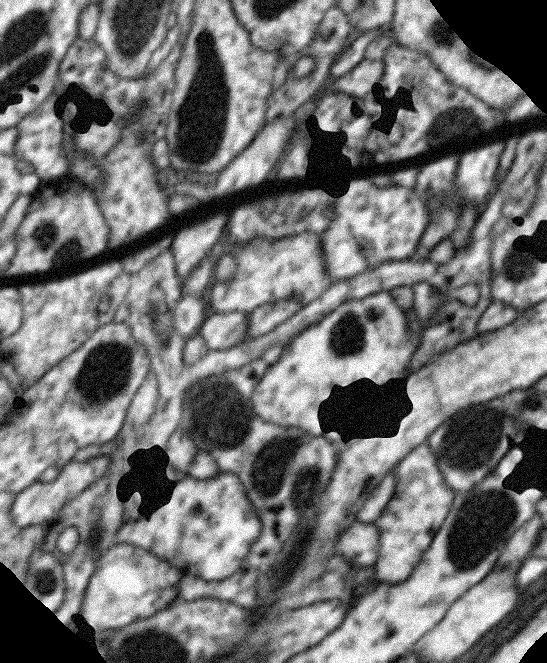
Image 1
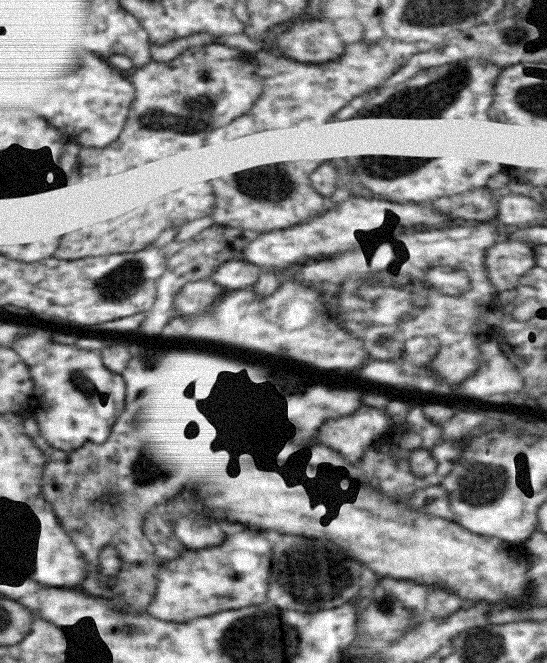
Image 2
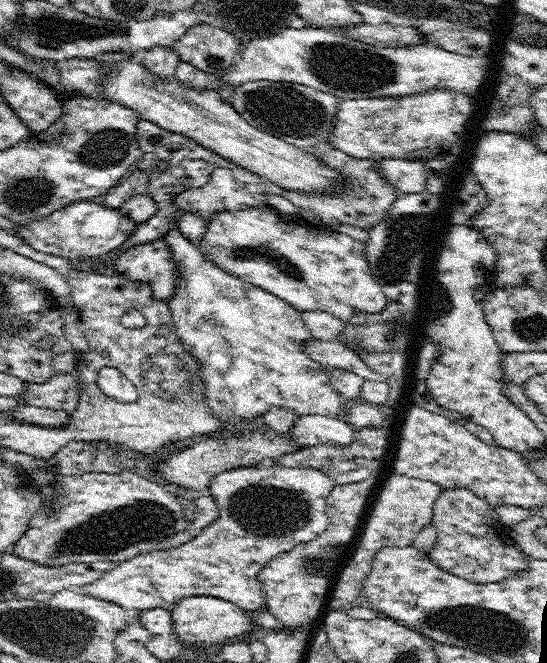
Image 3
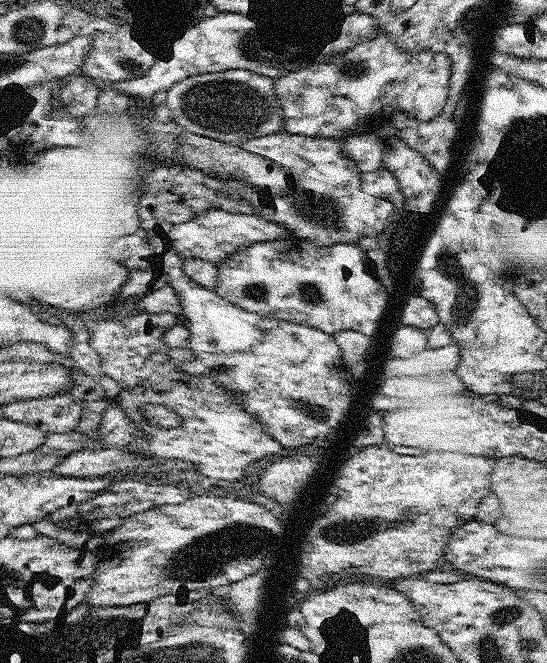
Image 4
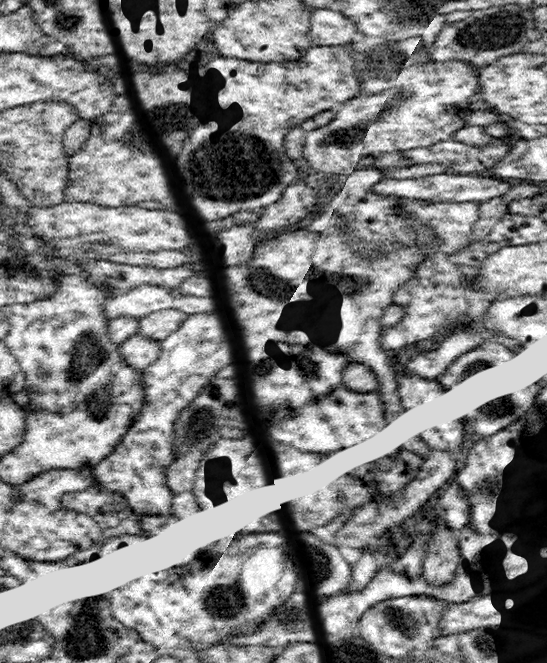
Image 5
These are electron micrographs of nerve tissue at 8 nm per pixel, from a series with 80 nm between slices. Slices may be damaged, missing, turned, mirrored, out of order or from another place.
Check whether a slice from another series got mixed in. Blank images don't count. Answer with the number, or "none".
none

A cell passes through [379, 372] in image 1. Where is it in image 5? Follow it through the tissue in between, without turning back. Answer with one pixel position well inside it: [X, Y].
[264, 383]

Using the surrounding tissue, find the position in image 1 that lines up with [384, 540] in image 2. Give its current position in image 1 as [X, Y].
[498, 367]

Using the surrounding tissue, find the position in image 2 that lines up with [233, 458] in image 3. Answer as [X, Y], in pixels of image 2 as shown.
[303, 233]

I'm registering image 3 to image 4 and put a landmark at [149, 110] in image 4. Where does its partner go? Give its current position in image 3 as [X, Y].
[217, 99]

